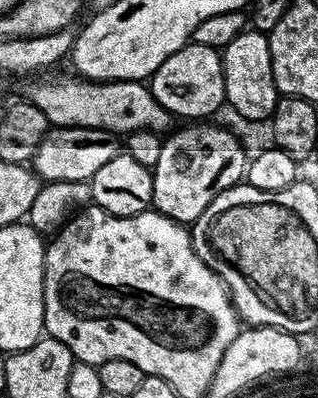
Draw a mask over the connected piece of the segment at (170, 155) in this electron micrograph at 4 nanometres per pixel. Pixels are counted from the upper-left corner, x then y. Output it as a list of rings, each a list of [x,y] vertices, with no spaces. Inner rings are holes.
[[[194,122],[190,132],[167,135],[162,142],[160,159],[154,167],[152,182],[153,211],[172,218],[178,224],[193,225],[204,210],[224,190],[243,183],[248,155],[242,144],[226,128],[217,128],[214,122]]]

